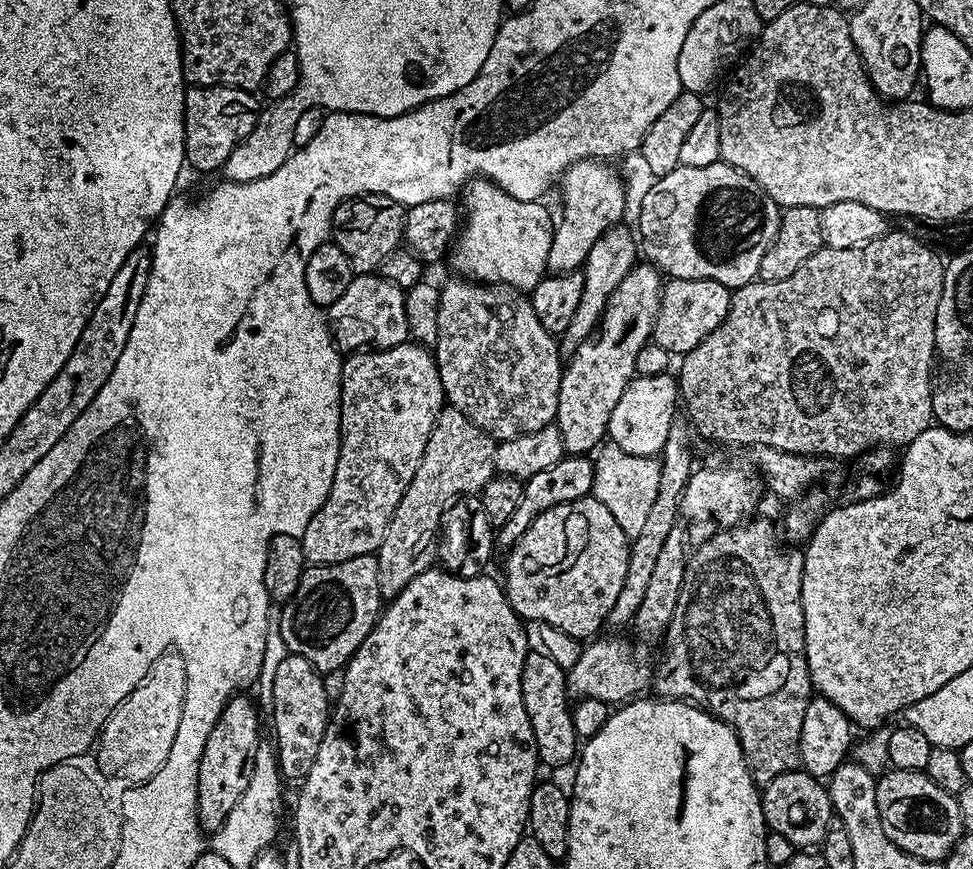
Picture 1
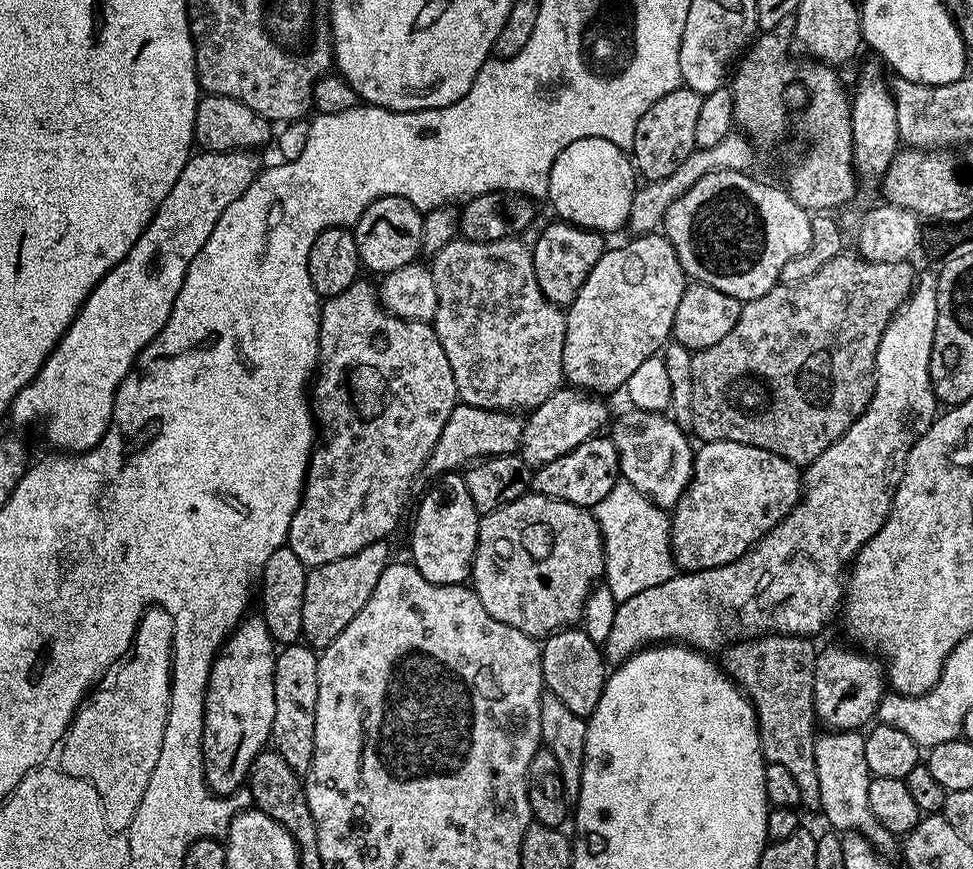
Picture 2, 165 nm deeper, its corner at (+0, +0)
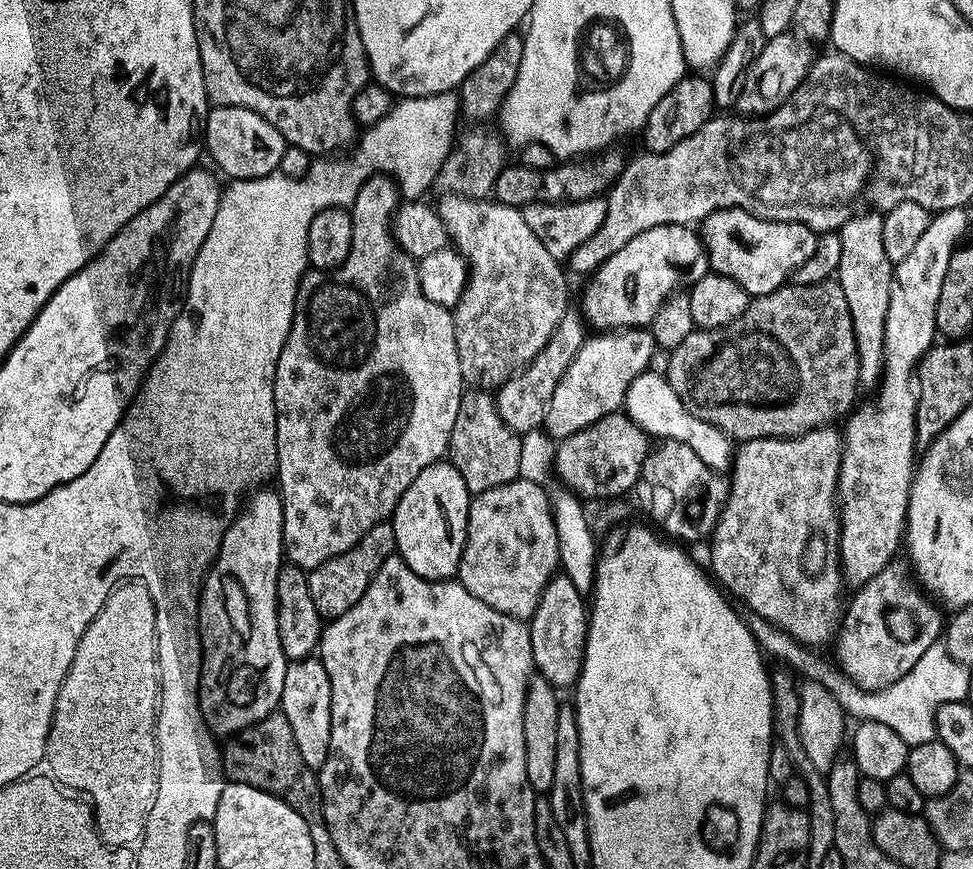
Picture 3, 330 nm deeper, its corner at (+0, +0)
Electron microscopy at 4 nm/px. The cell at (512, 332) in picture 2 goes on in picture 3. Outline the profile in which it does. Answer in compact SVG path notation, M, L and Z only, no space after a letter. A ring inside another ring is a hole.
M440 196L438 202L440 204L437 203L435 205L435 210L446 226L451 247L461 252L464 255L465 262L468 263L468 281L462 290L462 298L457 302L454 309L454 326L456 327L456 341L458 342L458 362L462 366L462 378L465 385L471 386L473 389L495 390L500 385L505 384L510 377L518 375L540 353L542 348L546 346L546 342L550 342L550 334L554 334L558 322L562 322L565 312L569 311L568 280L564 277L565 269L562 267L561 261L555 260L547 252L546 246L542 246L542 242L538 242L538 237L535 236L534 230L530 230L530 226L526 226L526 218L521 209L499 204L494 198L475 200L474 198L466 198L465 196Z

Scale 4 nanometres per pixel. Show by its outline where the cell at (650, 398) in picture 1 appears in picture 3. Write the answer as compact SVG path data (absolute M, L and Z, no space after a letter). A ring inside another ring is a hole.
M665 440L657 443L649 451L648 456L642 462L640 477L634 489L634 497L640 503L640 508L649 516L656 520L657 529L665 528L669 532L669 537L677 541L684 540L704 540L711 537L716 523L720 517L721 505L728 499L729 485L724 484L719 475L690 450L682 442ZM700 499L704 499L708 504L696 504ZM688 503L692 505L688 508ZM688 508L688 516L684 516L684 511ZM660 527L660 528L659 528ZM672 535L672 536L671 536ZM677 536L677 537L676 537Z

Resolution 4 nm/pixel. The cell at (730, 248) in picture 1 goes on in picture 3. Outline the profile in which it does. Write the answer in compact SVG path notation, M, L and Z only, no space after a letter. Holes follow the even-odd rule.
M723 208L714 210L699 225L698 231L704 241L704 248L708 251L708 267L713 272L734 278L742 290L748 292L749 297L765 296L774 290L783 288L789 283L790 277L810 254L814 254L817 233L804 224L798 222L782 222L781 220L763 220L741 208Z

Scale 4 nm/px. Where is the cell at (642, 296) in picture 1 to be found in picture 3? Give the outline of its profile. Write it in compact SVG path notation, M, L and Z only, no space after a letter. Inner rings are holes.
M654 226L654 230L638 234L638 238L630 238L618 254L610 254L610 258L591 273L589 280L592 281L584 288L582 315L589 329L600 332L631 327L647 329L668 296L696 284L709 270L708 251L695 227Z

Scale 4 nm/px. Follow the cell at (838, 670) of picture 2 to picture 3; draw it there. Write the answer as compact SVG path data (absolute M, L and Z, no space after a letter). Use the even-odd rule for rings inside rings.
M904 558L891 560L886 567L878 570L878 574L874 574L874 578L870 578L870 582L859 585L853 592L856 593L849 604L847 601L840 630L836 633L834 660L840 671L862 690L877 692L898 682L898 678L902 678L902 674L906 674L906 670L910 670L910 666L914 666L914 662L918 662L918 658L922 658L922 654L941 639L946 620L940 617L941 609L918 587L909 561Z

